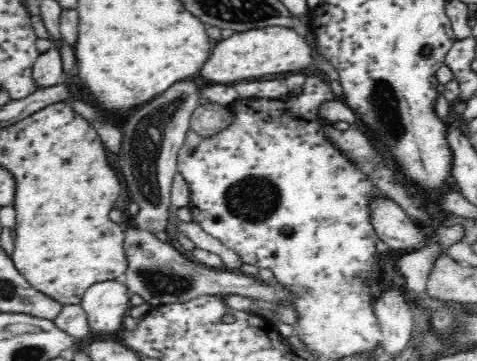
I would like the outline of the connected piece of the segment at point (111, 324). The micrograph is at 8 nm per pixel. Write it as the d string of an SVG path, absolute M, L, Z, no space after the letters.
M121 279L91 285L82 297L92 334L101 338L117 336L124 328L122 319L127 315L131 294Z

